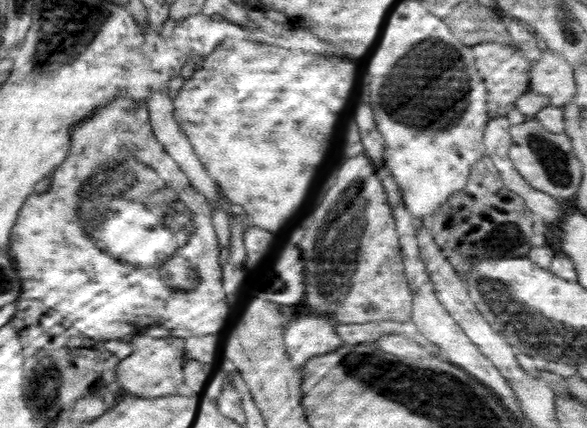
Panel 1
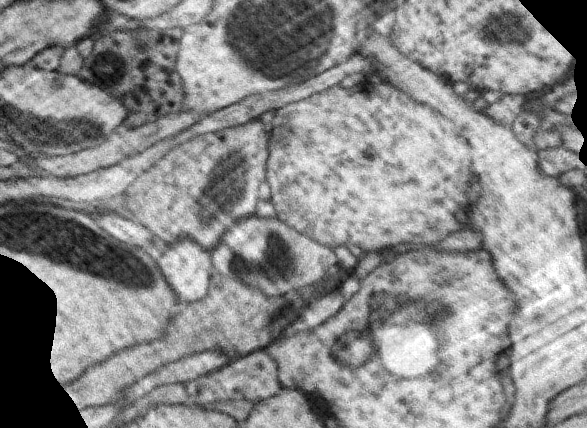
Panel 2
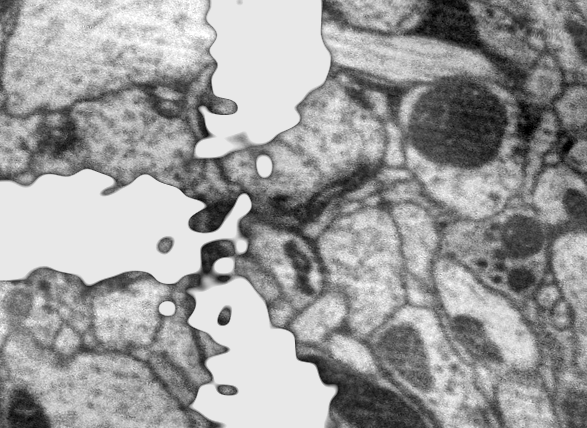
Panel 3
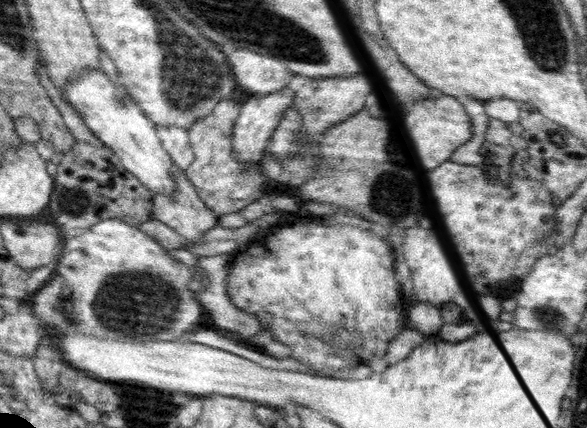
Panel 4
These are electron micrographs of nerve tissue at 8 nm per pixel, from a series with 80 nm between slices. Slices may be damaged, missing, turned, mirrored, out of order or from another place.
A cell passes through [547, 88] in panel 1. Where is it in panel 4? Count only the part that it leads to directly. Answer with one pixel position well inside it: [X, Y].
[18, 335]

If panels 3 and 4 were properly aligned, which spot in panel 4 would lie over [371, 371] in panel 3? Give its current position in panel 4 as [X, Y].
[229, 47]

